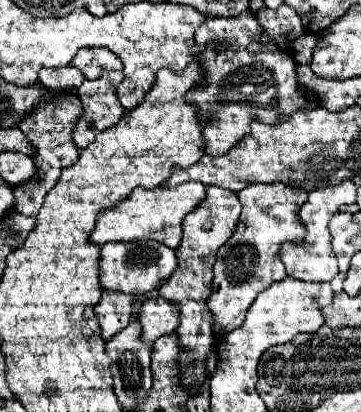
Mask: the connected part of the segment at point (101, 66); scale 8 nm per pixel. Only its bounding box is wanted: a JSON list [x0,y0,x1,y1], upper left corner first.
[71,48,123,80]

